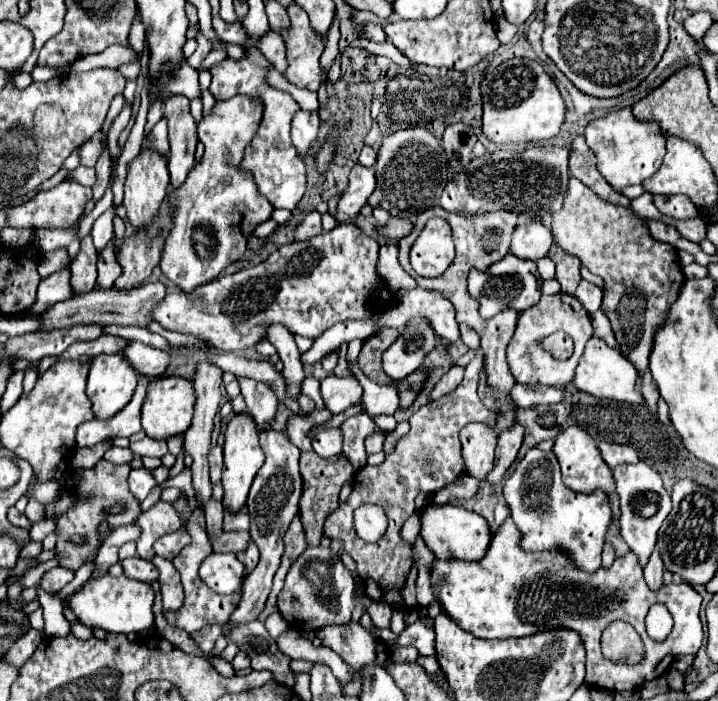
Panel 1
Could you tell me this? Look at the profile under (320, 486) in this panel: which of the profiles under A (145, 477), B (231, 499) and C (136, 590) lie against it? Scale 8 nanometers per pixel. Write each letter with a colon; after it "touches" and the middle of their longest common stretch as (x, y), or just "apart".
A: apart
B: apart
C: apart

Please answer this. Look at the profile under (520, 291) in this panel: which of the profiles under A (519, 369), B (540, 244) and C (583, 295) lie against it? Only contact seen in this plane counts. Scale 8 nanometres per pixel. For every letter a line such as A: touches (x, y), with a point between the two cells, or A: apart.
A: touches (530, 306)
B: touches (522, 258)
C: apart

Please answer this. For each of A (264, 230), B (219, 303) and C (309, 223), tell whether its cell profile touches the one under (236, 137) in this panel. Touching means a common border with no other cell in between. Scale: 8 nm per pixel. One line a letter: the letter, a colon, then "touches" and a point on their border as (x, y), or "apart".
A: touches (259, 224)
B: touches (197, 286)
C: apart

